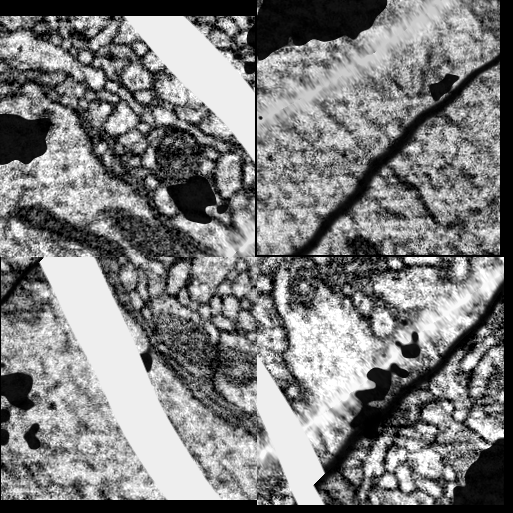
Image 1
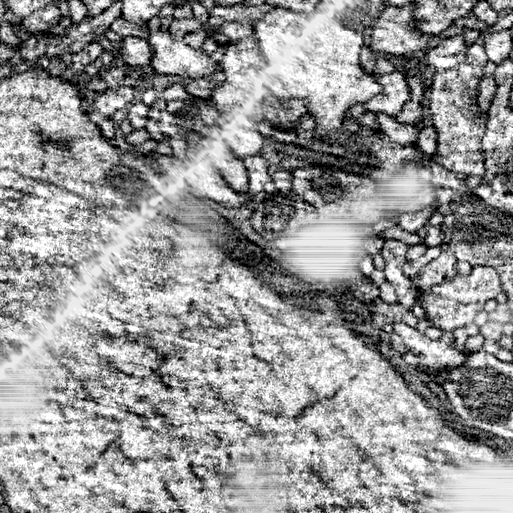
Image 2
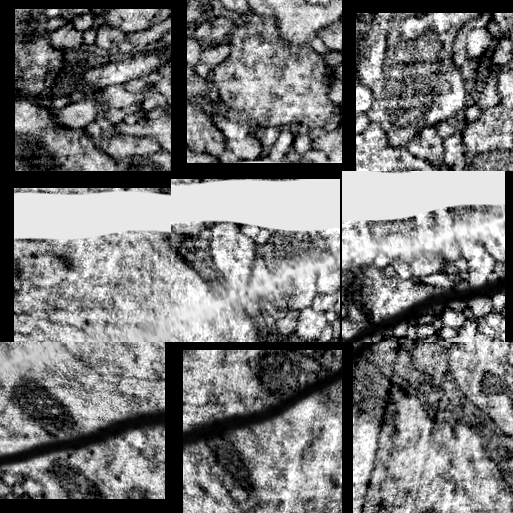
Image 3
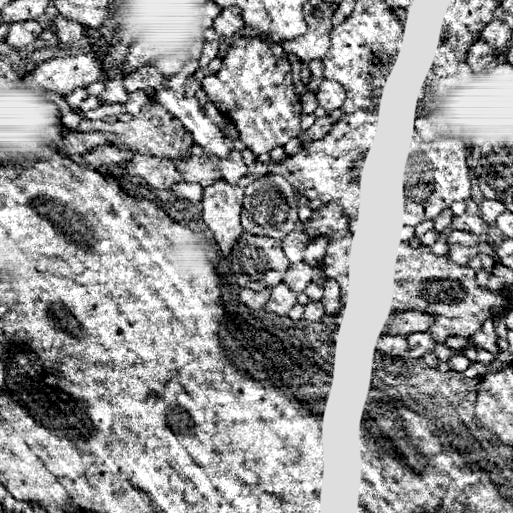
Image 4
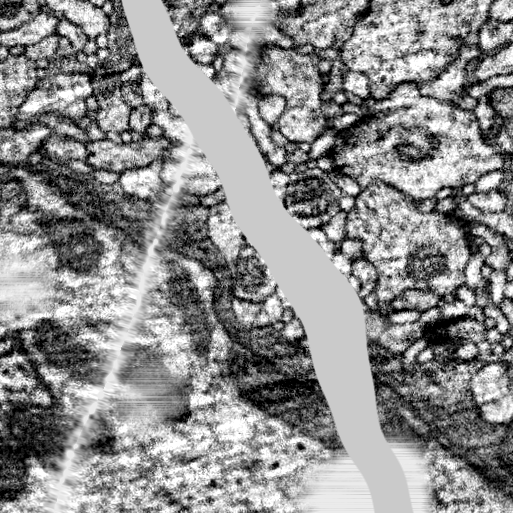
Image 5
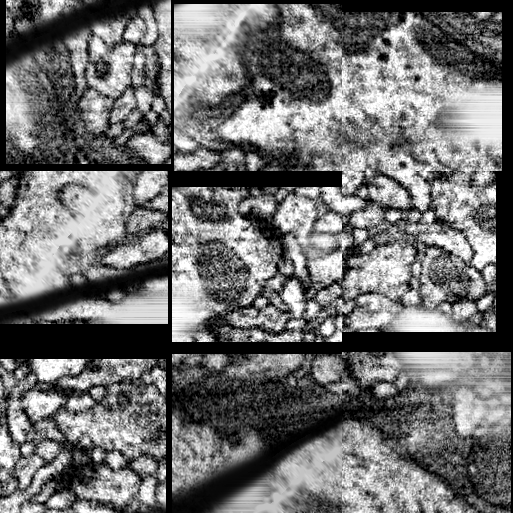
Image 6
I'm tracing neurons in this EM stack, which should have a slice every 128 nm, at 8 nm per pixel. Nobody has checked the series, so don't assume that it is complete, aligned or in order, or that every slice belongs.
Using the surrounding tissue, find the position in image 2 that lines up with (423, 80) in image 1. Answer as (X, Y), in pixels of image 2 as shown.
(177, 323)

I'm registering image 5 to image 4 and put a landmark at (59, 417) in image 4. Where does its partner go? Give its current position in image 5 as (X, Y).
(36, 439)

